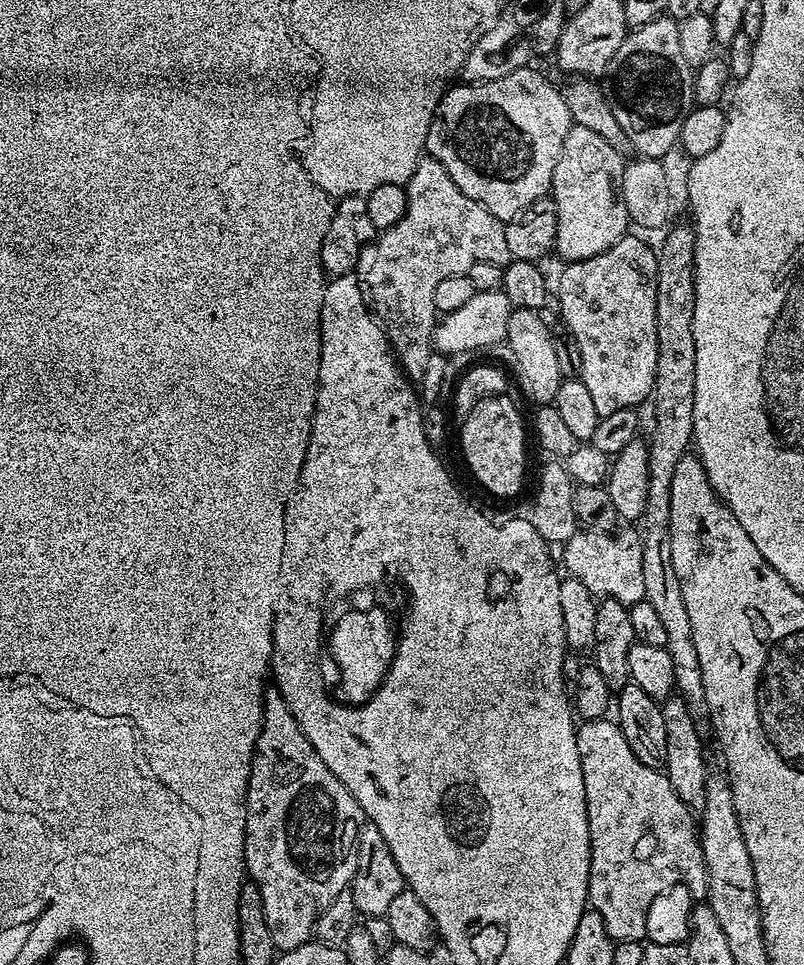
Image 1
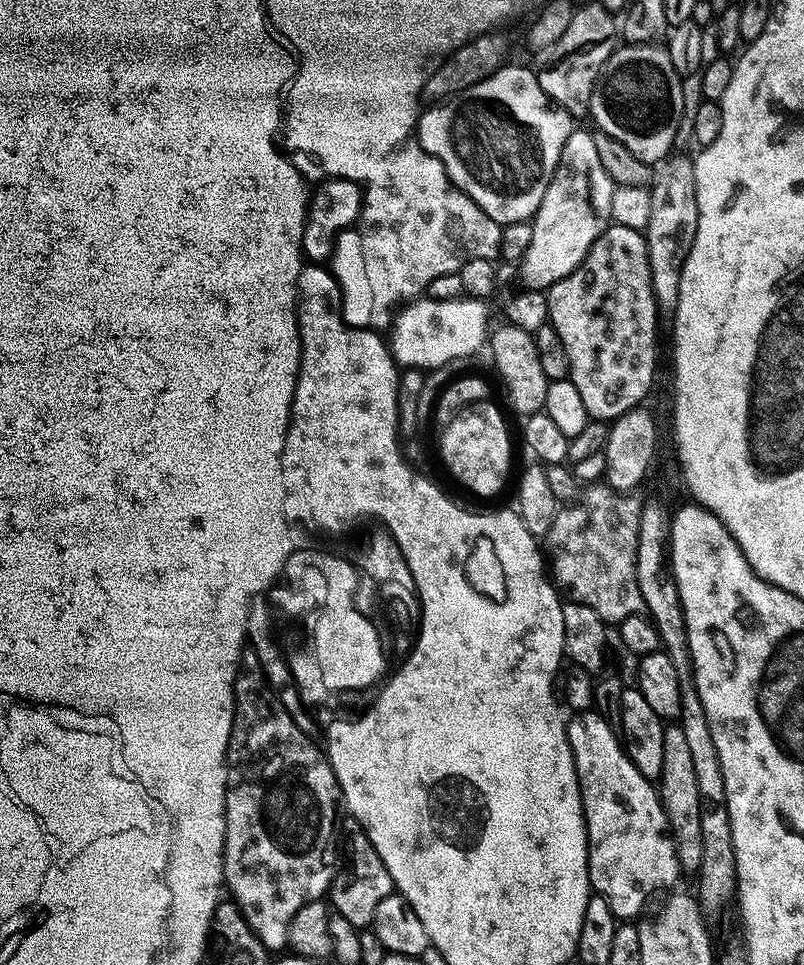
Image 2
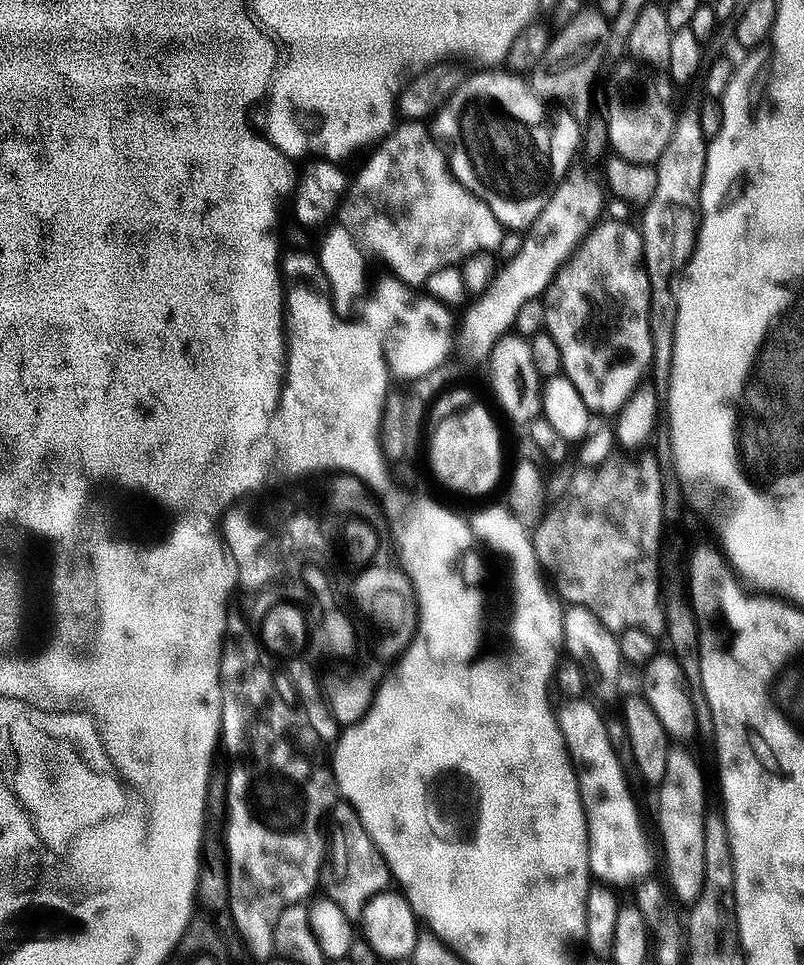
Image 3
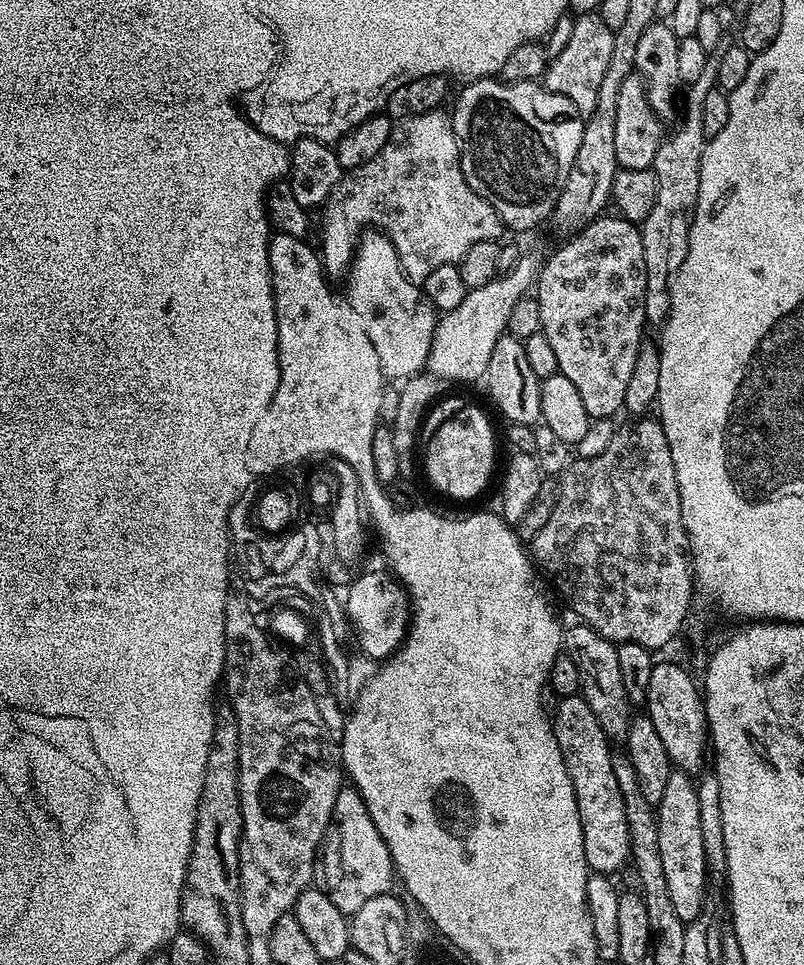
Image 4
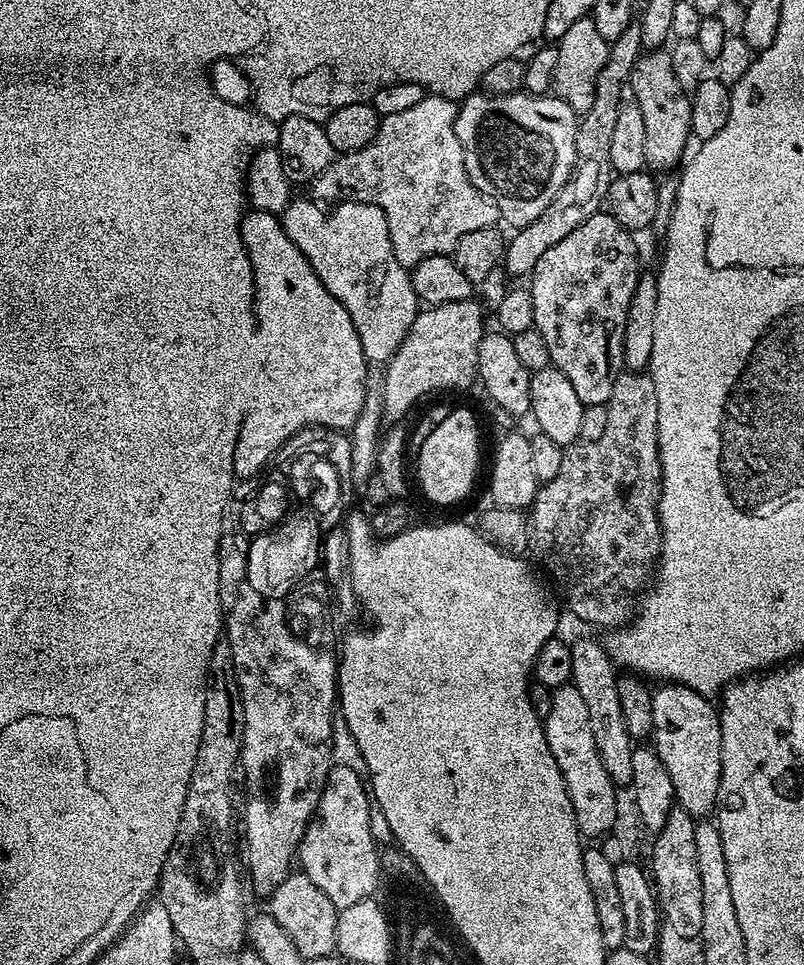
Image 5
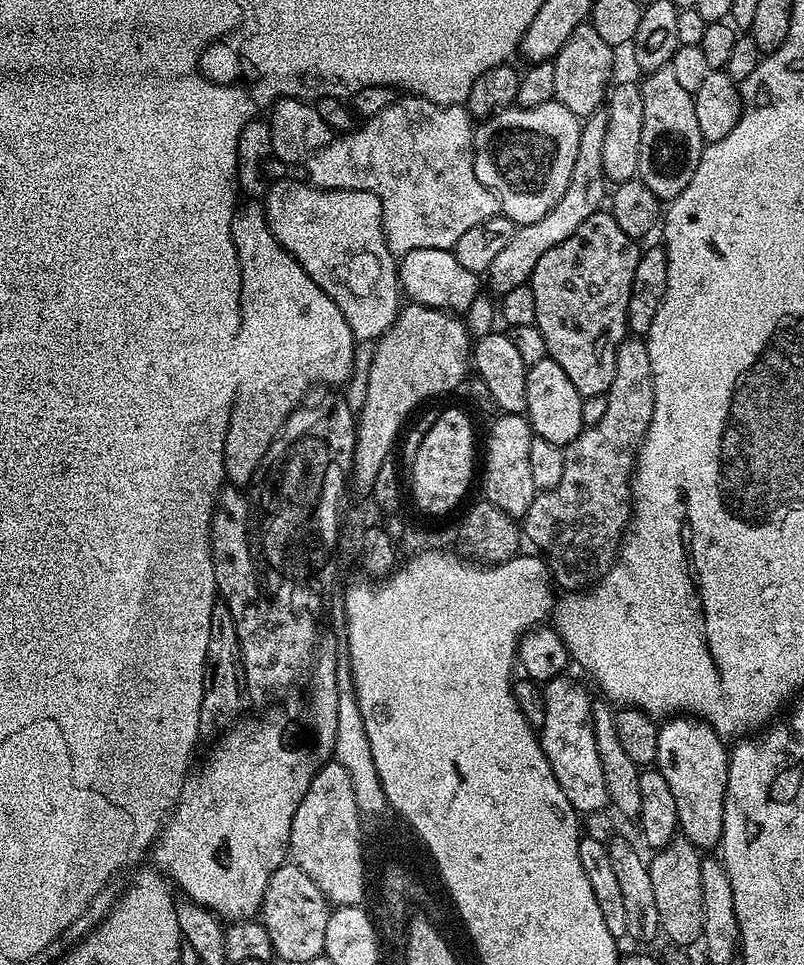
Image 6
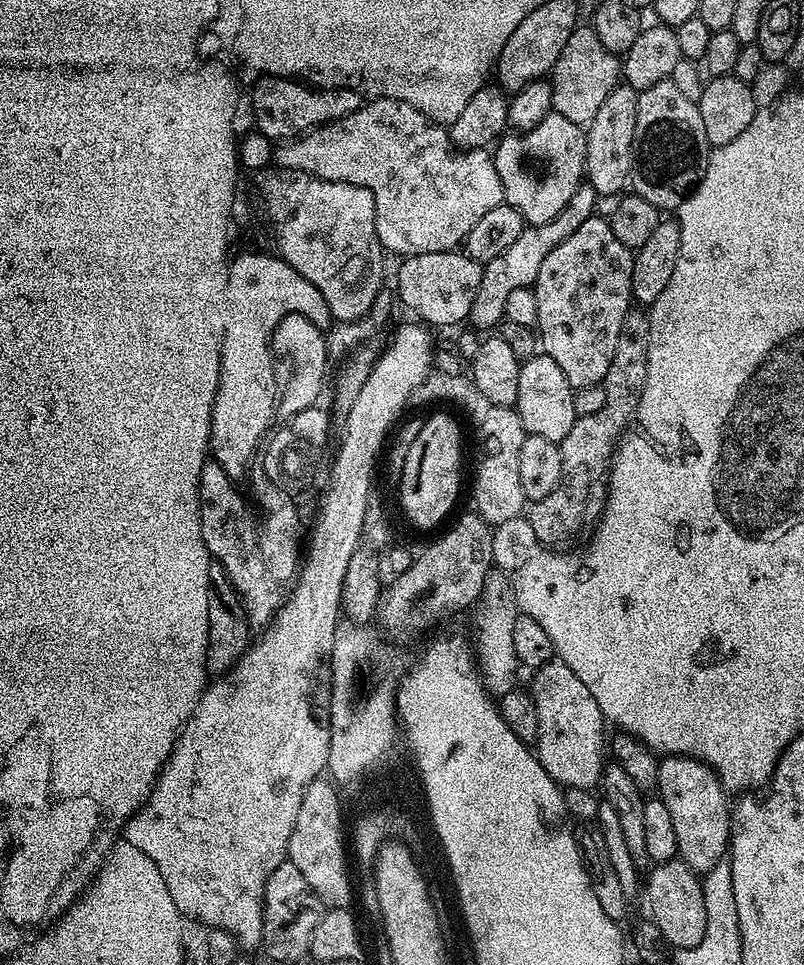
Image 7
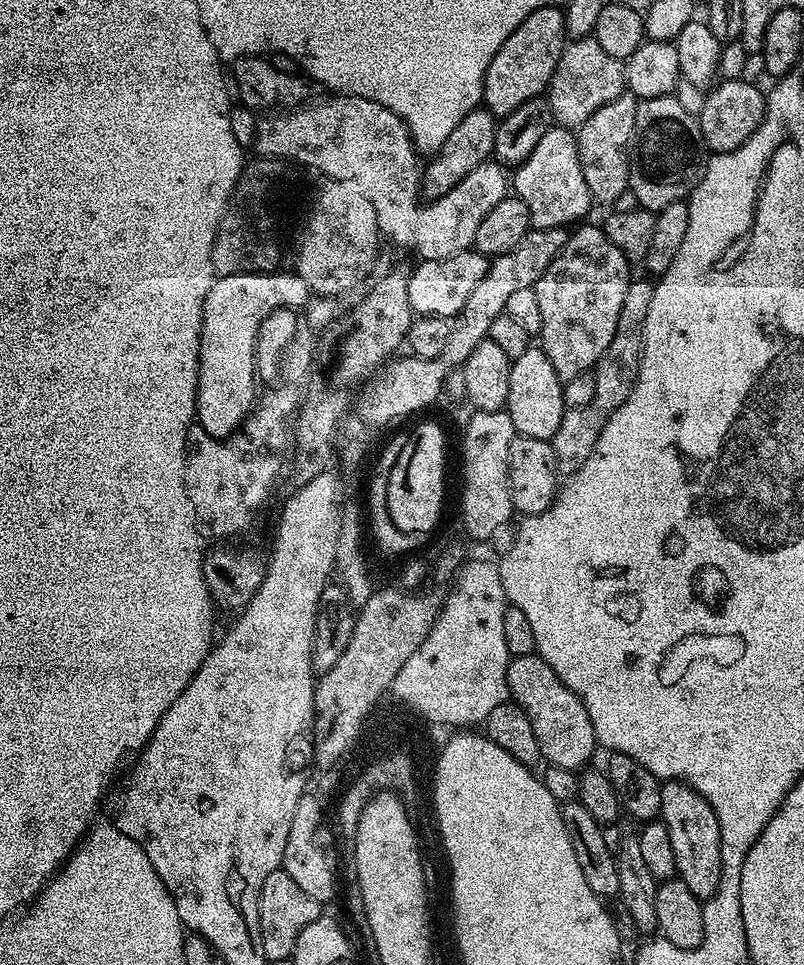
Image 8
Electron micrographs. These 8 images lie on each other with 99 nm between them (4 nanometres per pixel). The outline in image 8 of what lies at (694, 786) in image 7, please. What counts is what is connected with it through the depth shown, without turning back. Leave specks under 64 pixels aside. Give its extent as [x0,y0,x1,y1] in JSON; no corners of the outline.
[659,780,724,902]

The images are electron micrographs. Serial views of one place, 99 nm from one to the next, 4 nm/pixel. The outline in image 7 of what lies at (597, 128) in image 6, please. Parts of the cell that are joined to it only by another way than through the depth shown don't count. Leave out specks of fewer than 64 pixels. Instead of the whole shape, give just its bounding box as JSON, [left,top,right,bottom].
[470,182,598,330]

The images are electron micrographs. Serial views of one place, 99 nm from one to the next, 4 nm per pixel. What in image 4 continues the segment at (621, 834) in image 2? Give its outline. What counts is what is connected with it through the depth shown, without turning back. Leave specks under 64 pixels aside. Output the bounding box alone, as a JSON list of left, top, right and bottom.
[551,696,631,874]

